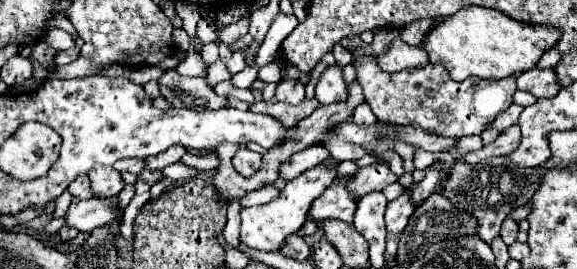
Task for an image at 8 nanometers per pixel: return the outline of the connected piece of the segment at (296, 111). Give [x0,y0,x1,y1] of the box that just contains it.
[249,98,317,128]

